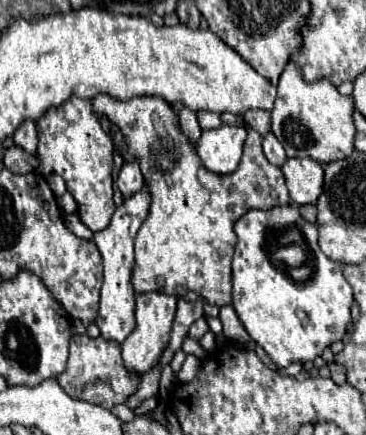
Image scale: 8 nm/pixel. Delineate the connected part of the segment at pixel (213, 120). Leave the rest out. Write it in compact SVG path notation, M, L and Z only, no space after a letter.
M199 111L197 121L199 121L199 127L203 131L205 129L217 129L221 125L221 117L217 113L211 113L211 111Z

